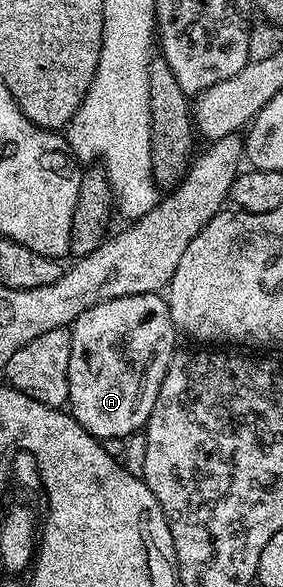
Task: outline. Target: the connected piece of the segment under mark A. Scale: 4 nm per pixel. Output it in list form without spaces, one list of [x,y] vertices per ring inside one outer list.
[[[160,293],[119,296],[93,306],[73,321],[71,327],[71,364],[69,365],[68,409],[73,419],[98,440],[125,438],[142,429],[155,408],[159,388],[171,364],[178,331],[171,320],[169,303]]]

